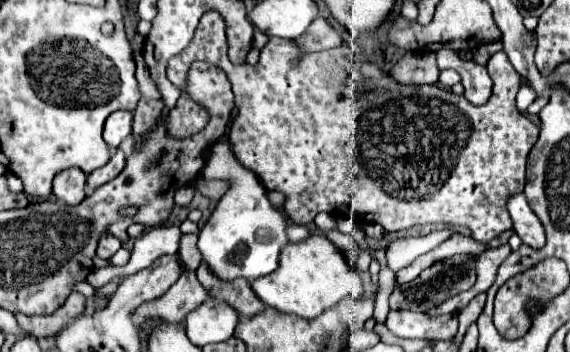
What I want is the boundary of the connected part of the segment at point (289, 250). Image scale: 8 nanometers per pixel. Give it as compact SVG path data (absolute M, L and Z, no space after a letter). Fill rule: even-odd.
M310 234L302 242L288 242L280 252L278 268L272 274L254 280L250 286L266 306L300 318L316 318L348 294L354 298L362 296L362 280L358 272L346 262L342 250L338 250L326 236L318 234Z

